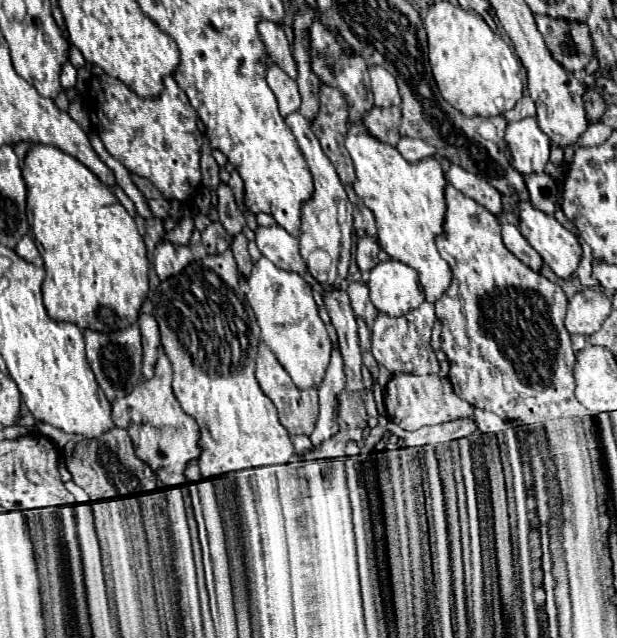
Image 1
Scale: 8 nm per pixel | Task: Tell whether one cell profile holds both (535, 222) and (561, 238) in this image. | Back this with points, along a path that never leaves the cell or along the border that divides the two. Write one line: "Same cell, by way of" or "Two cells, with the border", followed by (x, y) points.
Same cell, by way of (544, 238)

